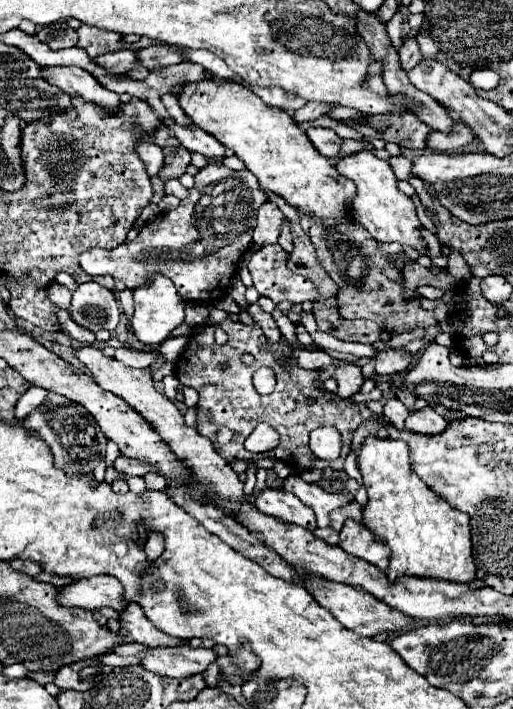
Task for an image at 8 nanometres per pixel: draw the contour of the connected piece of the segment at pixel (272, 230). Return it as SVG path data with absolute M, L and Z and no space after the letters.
M264 202L258 208L256 216L256 228L254 228L254 242L258 244L274 244L280 234L280 222L282 222L282 212L278 210L276 204Z

